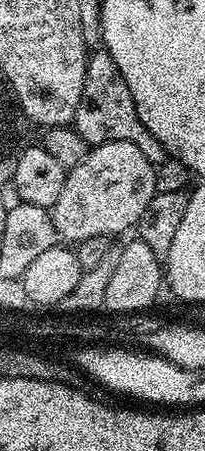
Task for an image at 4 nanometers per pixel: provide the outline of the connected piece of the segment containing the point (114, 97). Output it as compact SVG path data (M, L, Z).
M107 51L90 52L85 67L85 82L81 92L81 102L73 117L72 128L84 139L90 147L103 143L135 143L139 151L153 166L158 167L167 160L167 154L159 139L143 127L139 115L135 111L135 103L131 99L131 91L115 63L115 59Z

